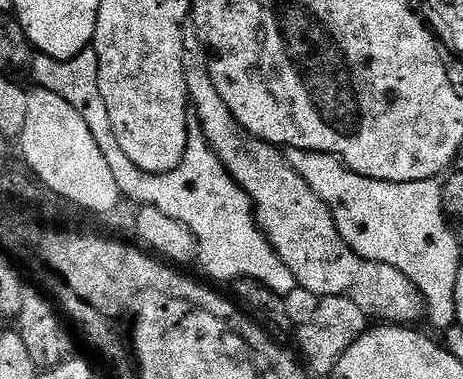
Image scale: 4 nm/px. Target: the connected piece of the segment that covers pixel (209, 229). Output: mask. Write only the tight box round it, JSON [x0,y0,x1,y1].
[30,47,298,297]

